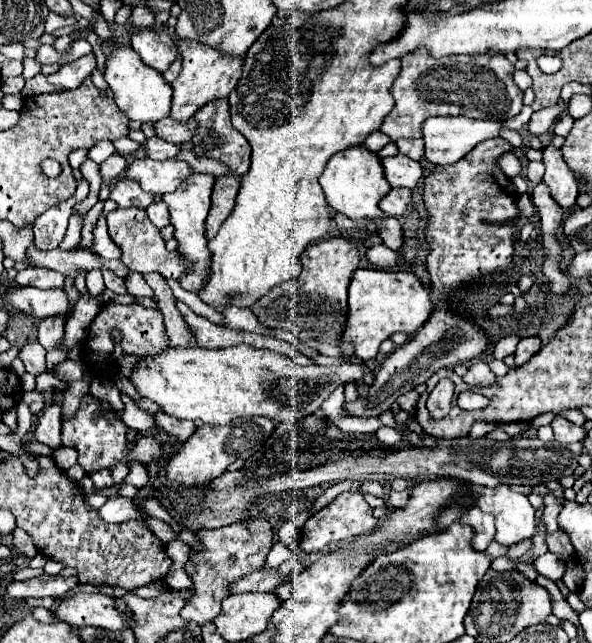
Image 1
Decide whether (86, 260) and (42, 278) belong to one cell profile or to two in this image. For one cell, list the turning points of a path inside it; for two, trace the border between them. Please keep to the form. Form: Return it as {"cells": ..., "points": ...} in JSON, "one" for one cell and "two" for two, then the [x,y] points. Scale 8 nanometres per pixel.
{"cells":"two","points":[[29,265],[36,266],[37,268],[50,268],[65,275],[65,286],[63,288]]}

